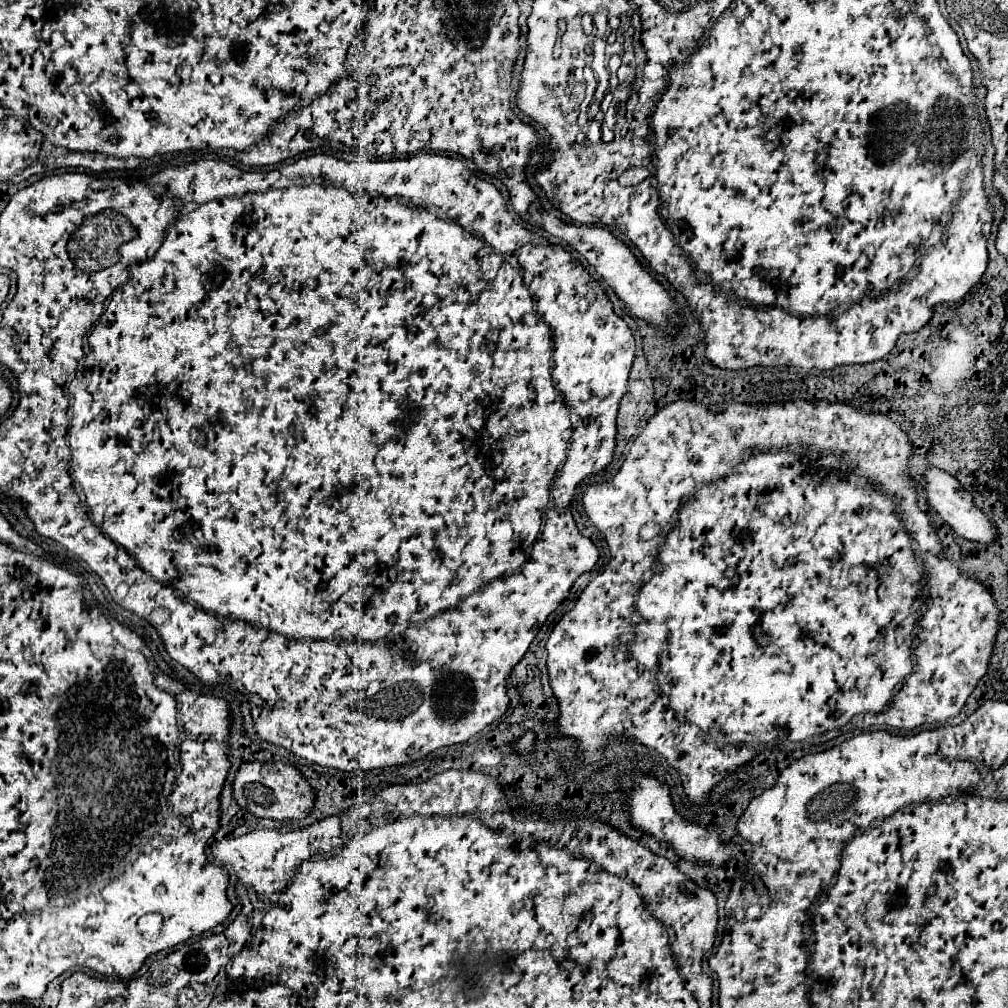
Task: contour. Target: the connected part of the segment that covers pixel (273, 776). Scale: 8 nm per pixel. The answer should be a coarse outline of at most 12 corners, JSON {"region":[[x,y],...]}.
{"region":[[282,761],[242,763],[234,799],[266,819],[304,819],[316,793]]}

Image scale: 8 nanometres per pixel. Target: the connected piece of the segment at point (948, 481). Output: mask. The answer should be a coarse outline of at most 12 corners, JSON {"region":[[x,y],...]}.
{"region":[[926,471],[928,505],[976,543],[998,531],[948,473]]}

